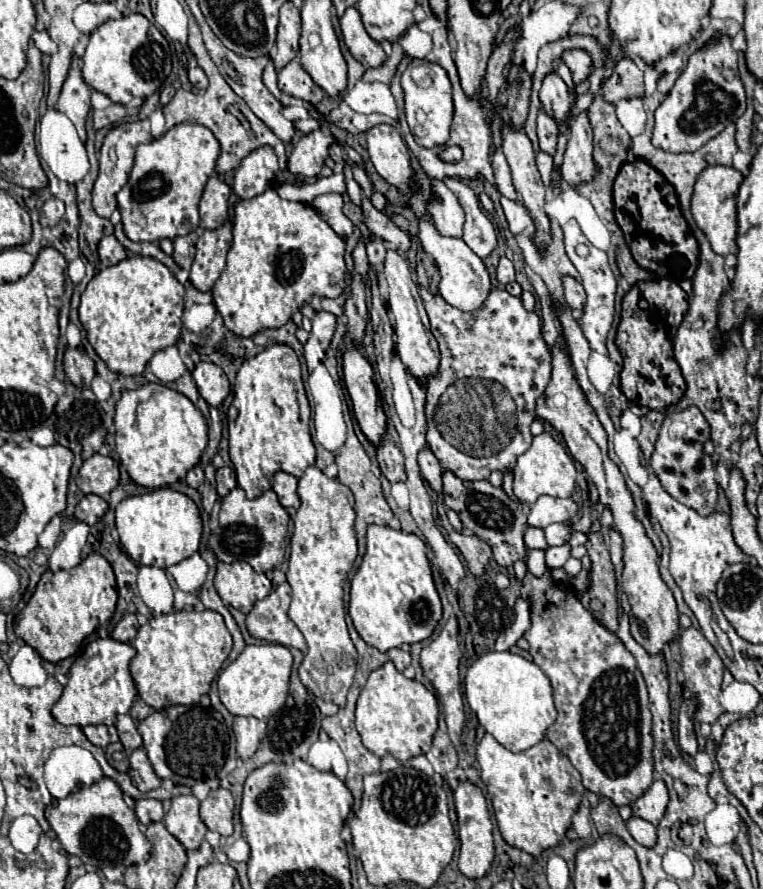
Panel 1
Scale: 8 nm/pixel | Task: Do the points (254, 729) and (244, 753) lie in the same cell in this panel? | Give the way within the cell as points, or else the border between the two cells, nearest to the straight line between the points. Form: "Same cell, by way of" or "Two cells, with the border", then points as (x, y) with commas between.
Same cell, by way of (246, 740)

